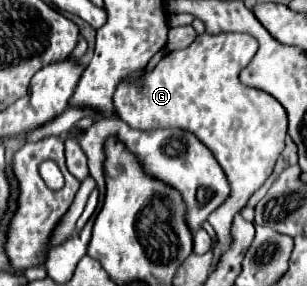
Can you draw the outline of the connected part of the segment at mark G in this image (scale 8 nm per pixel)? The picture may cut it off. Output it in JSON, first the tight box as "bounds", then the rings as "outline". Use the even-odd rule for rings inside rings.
{"bounds":[115,34,287,246],"outline":[[[201,34],[187,48],[169,52],[149,74],[145,74],[141,84],[119,84],[115,92],[117,114],[131,128],[139,128],[139,130],[167,128],[167,126],[183,128],[193,132],[215,154],[217,162],[225,170],[227,180],[231,184],[231,196],[209,216],[209,222],[217,232],[219,244],[223,246],[231,242],[229,228],[233,216],[247,204],[251,194],[263,186],[263,182],[273,172],[275,160],[285,148],[287,112],[283,110],[281,102],[259,88],[245,86],[239,80],[239,72],[253,60],[257,48],[259,48],[257,40],[249,34],[217,34],[217,36]]]}

